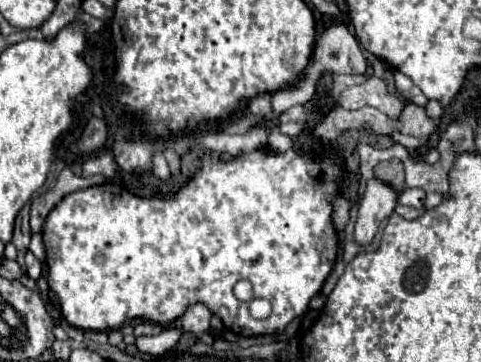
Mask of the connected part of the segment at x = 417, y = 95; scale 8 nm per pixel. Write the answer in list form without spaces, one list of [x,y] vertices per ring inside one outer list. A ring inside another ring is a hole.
[[[396,71],[394,73],[394,85],[396,85],[396,91],[400,93],[400,95],[404,95],[406,99],[410,99],[412,103],[416,103],[416,105],[426,105],[426,97],[424,97],[424,93],[410,81],[410,77],[406,77],[404,73],[400,73],[400,71]]]

